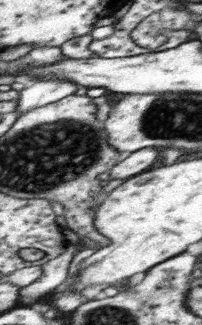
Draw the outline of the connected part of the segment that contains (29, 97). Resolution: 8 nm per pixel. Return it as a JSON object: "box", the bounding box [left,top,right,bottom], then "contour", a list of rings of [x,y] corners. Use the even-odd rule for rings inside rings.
{"box":[18,79,79,114],"contour":[[[65,79],[37,80],[26,83],[18,98],[19,111],[21,114],[25,114],[31,110],[58,102],[67,96],[75,95],[78,88],[79,85],[65,81]]]}

